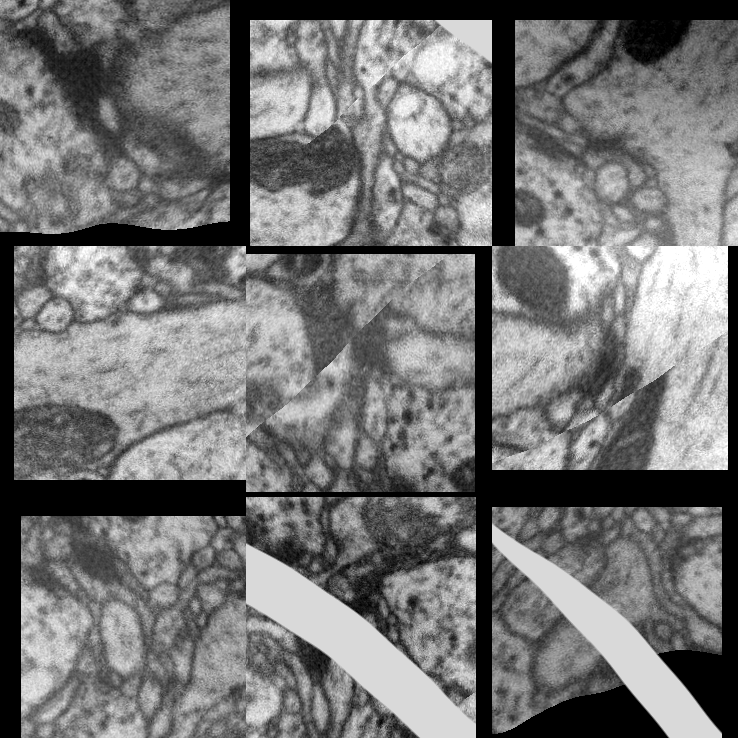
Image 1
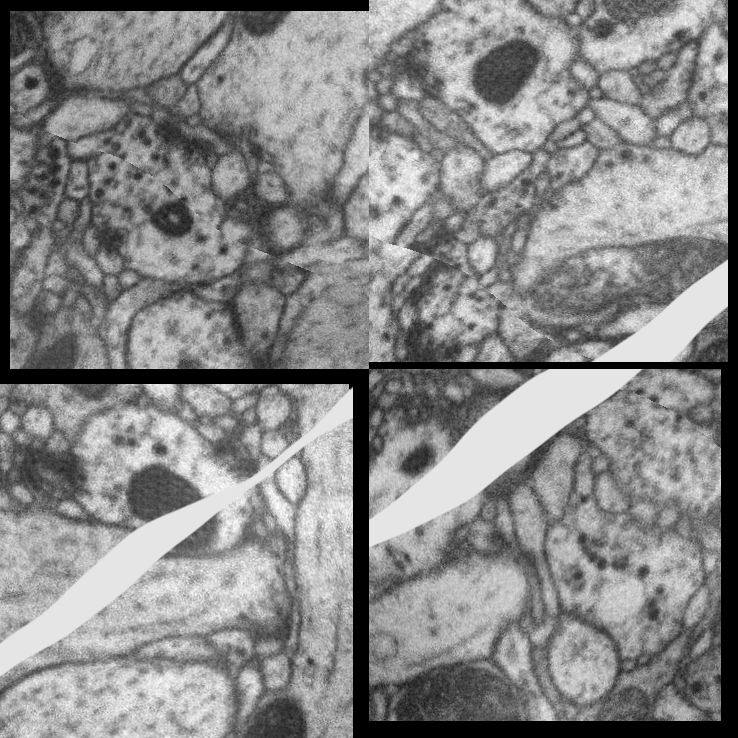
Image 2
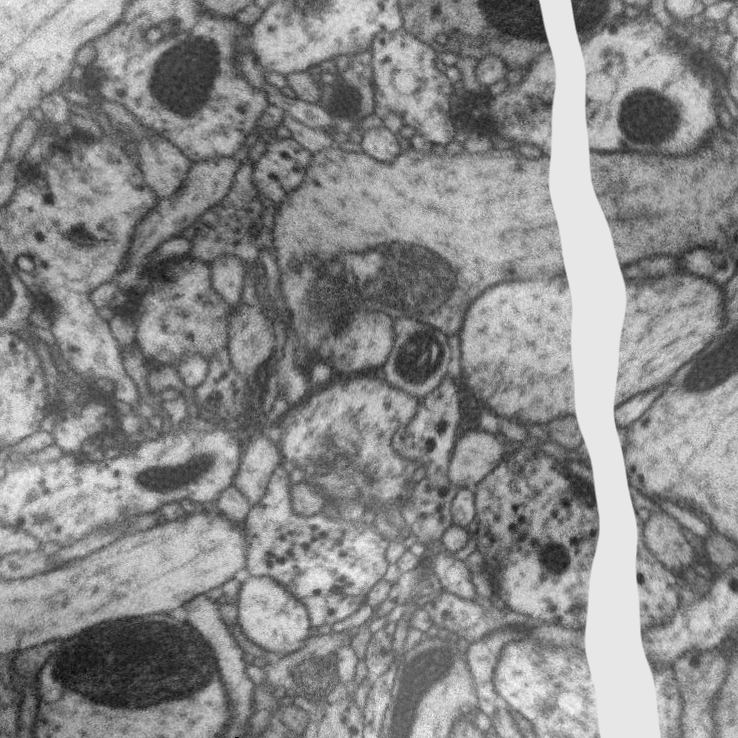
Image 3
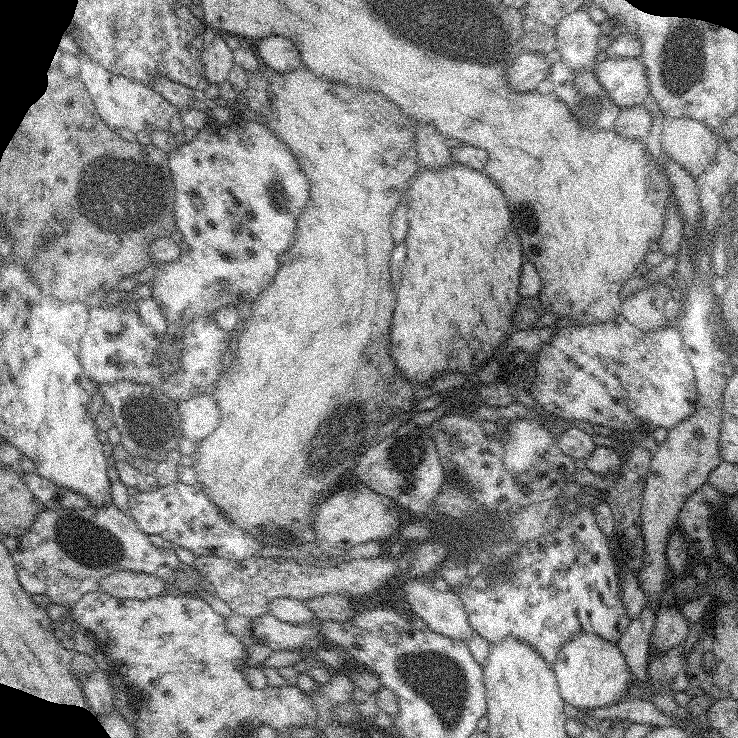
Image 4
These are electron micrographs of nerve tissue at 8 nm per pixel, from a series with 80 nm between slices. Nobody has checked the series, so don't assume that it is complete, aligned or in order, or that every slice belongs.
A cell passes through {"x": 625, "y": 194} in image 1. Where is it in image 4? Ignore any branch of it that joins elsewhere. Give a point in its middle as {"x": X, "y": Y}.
{"x": 644, "y": 310}

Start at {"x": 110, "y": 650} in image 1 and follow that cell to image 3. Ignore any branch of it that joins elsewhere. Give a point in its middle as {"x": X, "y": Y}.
{"x": 166, "y": 163}

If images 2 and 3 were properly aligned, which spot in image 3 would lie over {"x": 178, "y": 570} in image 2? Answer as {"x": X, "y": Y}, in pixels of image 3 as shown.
{"x": 661, "y": 178}

